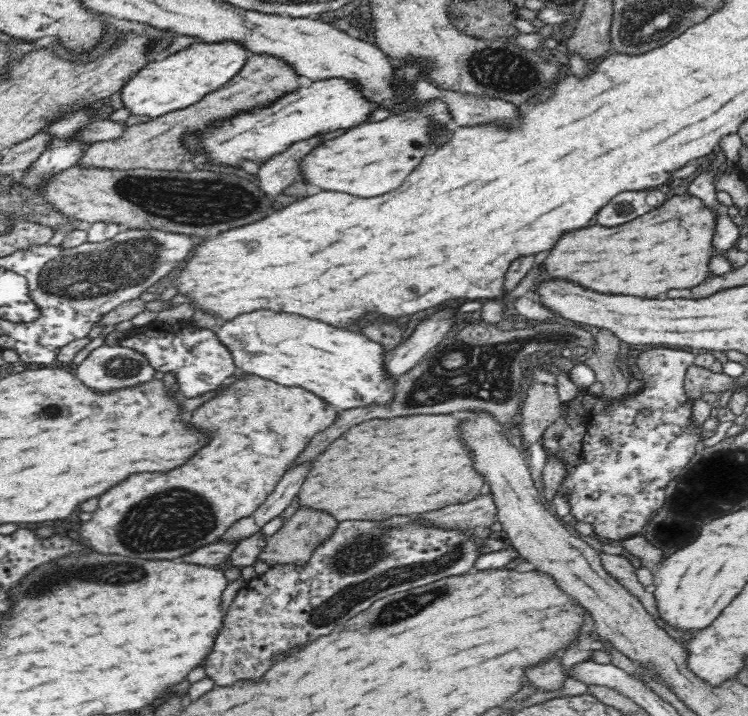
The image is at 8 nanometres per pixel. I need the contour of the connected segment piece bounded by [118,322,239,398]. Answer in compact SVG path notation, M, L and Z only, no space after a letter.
M157 323L149 326L135 327L126 334L126 338L118 345L134 348L148 359L154 371L173 374L184 398L196 398L206 392L216 390L218 386L227 383L238 373L232 354L216 337L211 329L200 328L195 324Z

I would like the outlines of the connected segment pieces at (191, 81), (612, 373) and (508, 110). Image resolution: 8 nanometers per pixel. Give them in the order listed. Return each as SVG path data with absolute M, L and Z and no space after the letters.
M231 40L214 44L194 42L162 60L148 63L128 79L121 88L123 107L128 108L132 116L146 115L152 119L188 108L234 78L249 56L248 50Z
M599 329L597 335L593 338L597 344L592 357L585 361L585 365L589 366L596 377L596 382L603 385L601 396L608 397L614 401L616 399L624 400L628 398L628 381L622 374L615 363L620 353L621 341L611 330Z
M424 79L415 84L412 96L408 97L410 100L404 103L411 103L414 99L430 102L434 98L445 102L451 114L453 127L478 126L486 122L504 126L520 124L520 114L516 114L516 106L506 100L438 89Z

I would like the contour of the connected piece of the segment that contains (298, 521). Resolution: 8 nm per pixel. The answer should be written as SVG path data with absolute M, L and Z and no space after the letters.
M300 508L292 518L289 518L280 527L278 532L266 538L265 545L262 552L259 552L257 560L263 560L268 566L276 566L276 564L302 566L312 558L312 552L334 534L336 528L338 528L338 522L330 514L318 512L318 510Z

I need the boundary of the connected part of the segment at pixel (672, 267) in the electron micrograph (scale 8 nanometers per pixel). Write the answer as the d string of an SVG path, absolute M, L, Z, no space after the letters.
M690 194L674 195L662 206L622 224L604 228L596 224L566 234L544 260L548 279L566 279L602 292L640 298L656 298L672 289L687 289L702 284L714 256L712 238L716 211L701 198Z

